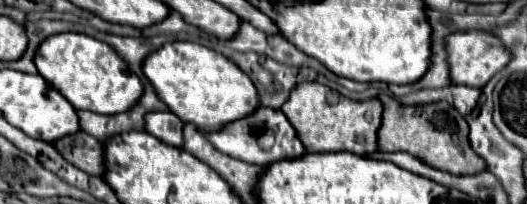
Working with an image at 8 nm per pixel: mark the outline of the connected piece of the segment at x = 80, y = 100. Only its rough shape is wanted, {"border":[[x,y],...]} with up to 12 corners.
{"border":[[59,33],[39,75],[75,109],[133,109],[143,83],[111,45]]}

